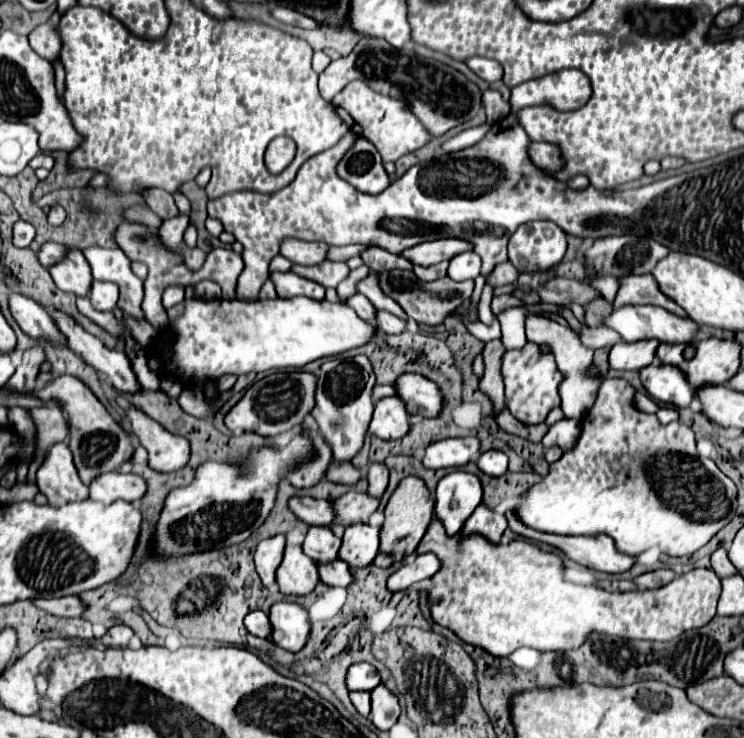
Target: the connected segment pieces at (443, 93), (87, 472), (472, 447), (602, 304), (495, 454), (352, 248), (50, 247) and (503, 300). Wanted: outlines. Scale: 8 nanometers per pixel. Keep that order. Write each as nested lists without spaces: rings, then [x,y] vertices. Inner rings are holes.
[[[360,37],[354,53],[344,59],[332,61],[319,75],[318,88],[326,101],[332,99],[354,79],[366,81],[374,91],[386,93],[390,97],[402,97],[412,113],[424,123],[432,135],[444,135],[452,127],[470,121],[482,109],[482,91],[476,83],[468,81],[454,67],[440,63],[436,59],[426,59],[416,55],[412,49],[394,49],[386,39]]]
[[[60,375],[52,379],[48,385],[44,385],[42,389],[38,389],[36,397],[44,403],[56,399],[62,405],[62,411],[68,413],[68,431],[70,431],[68,447],[74,455],[74,465],[78,469],[82,483],[88,485],[92,477],[104,471],[114,471],[120,463],[132,457],[134,449],[128,441],[128,433],[108,415],[106,407],[94,397],[94,393],[80,379],[72,375]]]
[[[478,437],[442,439],[442,441],[432,443],[426,449],[424,467],[428,467],[428,469],[462,467],[478,453],[480,453],[480,439]]]
[[[604,297],[592,299],[590,303],[584,305],[584,321],[586,321],[586,325],[592,325],[592,327],[600,325],[602,317],[606,313],[610,313],[610,311],[612,311],[612,303],[610,301],[606,301]]]
[[[486,451],[478,459],[478,467],[490,477],[502,477],[508,471],[508,455],[502,451]]]
[[[346,245],[346,247],[330,247],[328,249],[328,259],[330,261],[348,261],[354,255],[362,255],[366,249],[364,245]]]
[[[44,243],[36,255],[38,255],[38,261],[42,263],[42,267],[50,267],[62,259],[64,251],[66,251],[66,247],[60,243]]]
[[[512,293],[510,295],[498,295],[498,297],[492,299],[492,313],[498,315],[498,313],[510,309],[510,307],[522,307],[522,305],[524,303],[516,295],[512,295]]]

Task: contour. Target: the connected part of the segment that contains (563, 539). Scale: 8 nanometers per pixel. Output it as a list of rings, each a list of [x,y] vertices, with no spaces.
[[[512,511],[506,513],[506,519],[514,533],[526,539],[550,543],[562,549],[570,559],[574,559],[576,563],[588,569],[596,569],[604,573],[624,573],[636,563],[636,557],[620,553],[608,535],[602,535],[602,533],[590,535],[590,537],[588,535],[578,535],[578,537],[576,535],[550,535],[550,533],[542,533],[542,531],[522,525]]]

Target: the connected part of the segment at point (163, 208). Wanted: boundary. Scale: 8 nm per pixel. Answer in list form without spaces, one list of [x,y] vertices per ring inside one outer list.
[[[148,189],[148,191],[144,191],[142,197],[144,197],[146,203],[150,203],[150,207],[154,207],[158,211],[158,215],[162,219],[170,219],[170,217],[174,217],[174,215],[180,213],[176,209],[176,205],[174,205],[172,195],[166,193],[166,191],[162,191],[162,189]]]

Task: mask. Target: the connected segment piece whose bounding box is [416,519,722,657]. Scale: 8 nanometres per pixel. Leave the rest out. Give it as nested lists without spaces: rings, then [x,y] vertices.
[[[434,519],[416,549],[418,553],[436,553],[442,561],[442,569],[432,577],[436,587],[430,591],[432,619],[452,629],[464,643],[478,645],[492,655],[510,657],[520,647],[532,647],[538,651],[574,651],[586,643],[592,633],[604,633],[620,639],[644,639],[644,641],[670,641],[690,629],[704,627],[716,615],[716,603],[720,597],[721,580],[712,569],[692,569],[664,587],[646,591],[608,593],[596,585],[574,585],[564,579],[562,557],[538,549],[528,541],[512,541],[508,545],[488,543],[480,535],[468,539],[448,537],[442,523]]]

